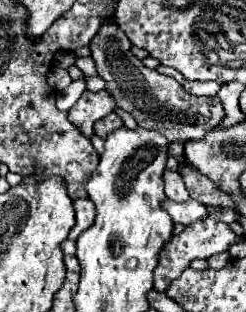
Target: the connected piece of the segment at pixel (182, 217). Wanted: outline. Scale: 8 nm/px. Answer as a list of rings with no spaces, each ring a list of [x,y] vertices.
[[[164,200],[162,208],[172,216],[174,222],[180,224],[192,224],[194,220],[200,220],[202,216],[208,214],[206,206],[202,206],[196,200],[186,200],[186,202],[174,202],[174,200]]]

